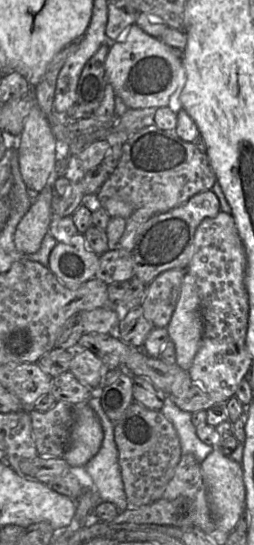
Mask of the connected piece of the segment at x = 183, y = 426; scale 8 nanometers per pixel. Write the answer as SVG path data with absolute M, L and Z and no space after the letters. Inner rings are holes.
M168 395L164 399L160 411L174 426L179 437L182 454L192 454L201 464L214 447L205 444L198 438L196 427L191 422L191 413L181 410Z

